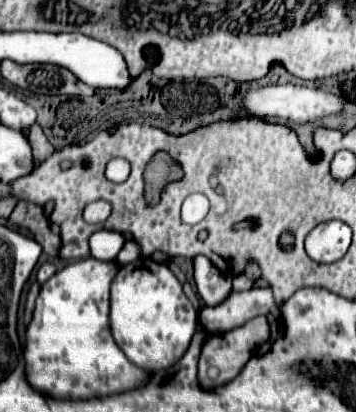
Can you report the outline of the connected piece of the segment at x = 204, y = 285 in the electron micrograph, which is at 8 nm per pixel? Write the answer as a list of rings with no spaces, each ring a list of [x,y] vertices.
[[[206,256],[194,258],[194,280],[206,306],[218,306],[232,294],[232,276],[222,274]]]

